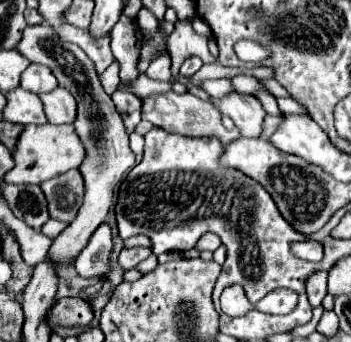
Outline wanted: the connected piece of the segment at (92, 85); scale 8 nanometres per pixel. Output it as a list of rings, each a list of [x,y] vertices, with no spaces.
[[[42,22],[40,26],[28,26],[24,30],[22,40],[18,42],[16,50],[22,56],[26,56],[30,62],[40,62],[40,64],[48,66],[52,70],[52,74],[56,76],[58,86],[68,88],[72,92],[72,96],[76,96],[76,102],[78,102],[78,114],[74,120],[74,128],[86,150],[84,164],[80,166],[82,178],[86,182],[86,194],[84,194],[84,202],[74,218],[74,222],[52,242],[50,252],[48,252],[50,260],[56,264],[74,262],[74,258],[82,252],[84,244],[88,244],[94,230],[106,220],[106,214],[112,206],[114,186],[118,184],[118,180],[122,178],[124,172],[134,168],[134,152],[128,146],[128,130],[124,128],[122,118],[114,108],[114,102],[104,92],[92,60],[76,44],[62,42],[46,22]]]

